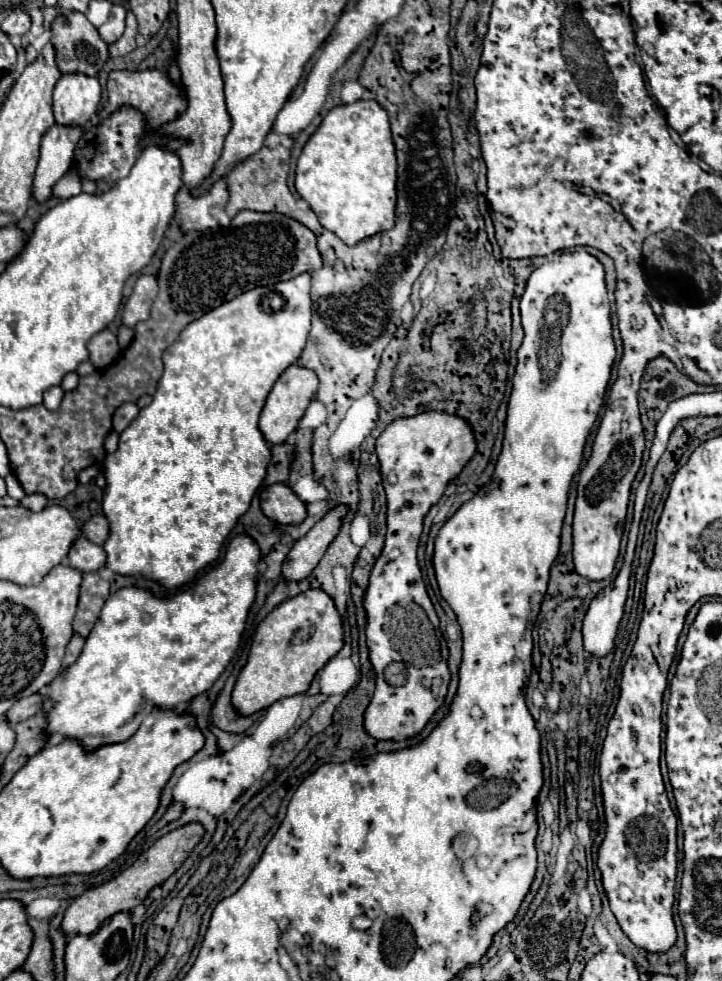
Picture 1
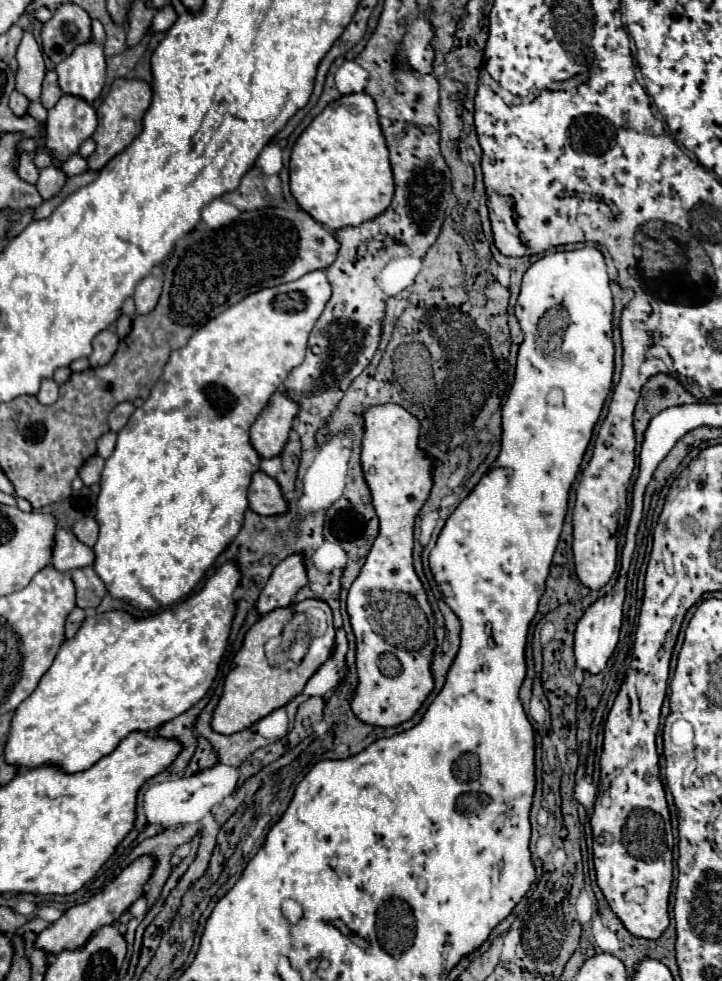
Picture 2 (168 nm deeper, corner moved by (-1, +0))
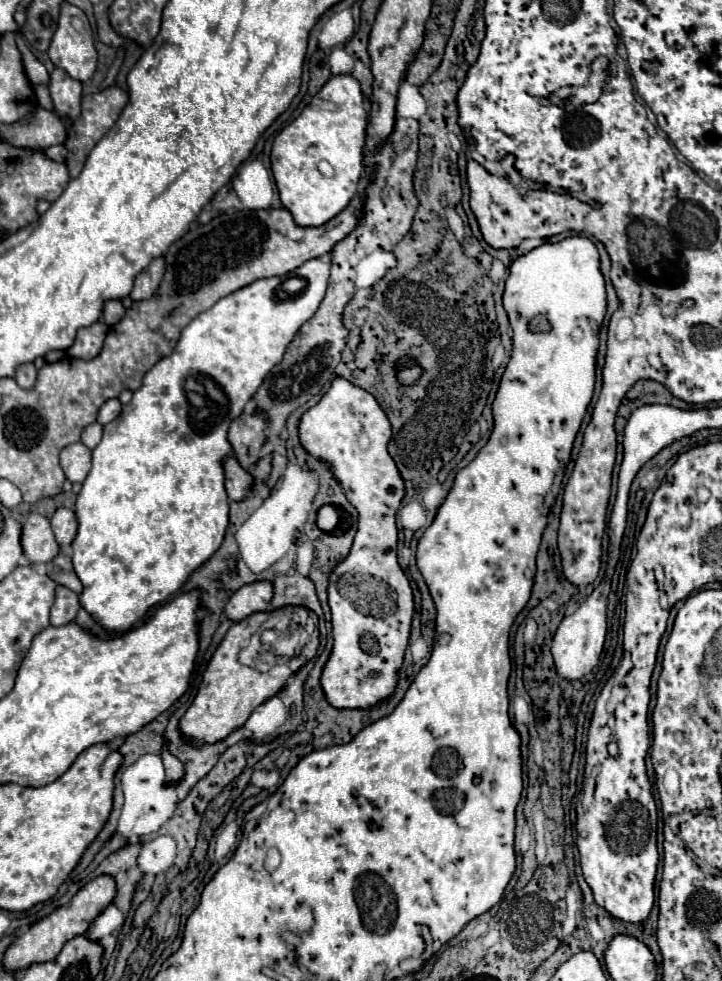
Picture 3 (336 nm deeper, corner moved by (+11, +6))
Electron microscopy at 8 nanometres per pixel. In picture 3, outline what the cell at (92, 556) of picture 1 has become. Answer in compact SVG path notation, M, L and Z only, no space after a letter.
M25 513L21 521L21 547L31 563L47 563L59 553L49 521L39 513Z

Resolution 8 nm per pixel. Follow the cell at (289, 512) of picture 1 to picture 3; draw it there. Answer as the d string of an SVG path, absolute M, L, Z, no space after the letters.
M233 455L223 459L223 471L225 471L225 491L231 501L245 499L247 491L251 489L253 477L237 463Z

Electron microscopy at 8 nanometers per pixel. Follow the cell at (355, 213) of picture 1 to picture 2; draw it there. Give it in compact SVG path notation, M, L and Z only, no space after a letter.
M351 93L329 103L297 139L291 163L291 193L315 221L331 231L357 227L387 211L393 199L393 171L373 99Z

